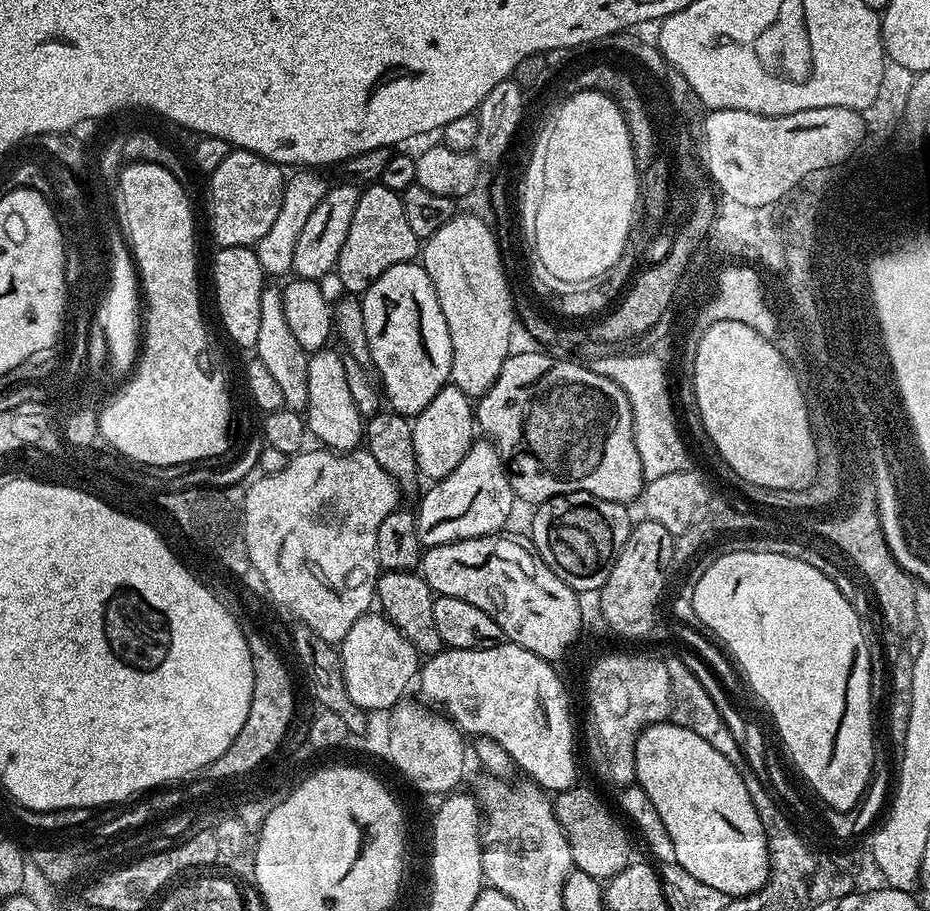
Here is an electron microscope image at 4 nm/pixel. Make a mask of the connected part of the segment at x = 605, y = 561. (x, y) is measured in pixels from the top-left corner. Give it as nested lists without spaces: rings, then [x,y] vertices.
[[[564,492],[560,496],[551,496],[535,509],[532,516],[532,532],[530,539],[537,554],[545,560],[550,568],[564,583],[568,583],[577,594],[595,593],[603,588],[606,578],[612,569],[612,561],[616,553],[632,533],[633,517],[628,517],[629,509],[618,502],[610,502],[606,498],[594,498],[589,492]]]

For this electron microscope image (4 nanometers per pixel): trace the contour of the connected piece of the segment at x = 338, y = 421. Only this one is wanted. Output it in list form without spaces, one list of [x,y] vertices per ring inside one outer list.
[[[325,346],[308,357],[306,370],[306,423],[313,437],[321,440],[325,449],[333,452],[351,452],[361,447],[366,436],[366,424],[346,382],[346,366],[341,353],[331,352]]]

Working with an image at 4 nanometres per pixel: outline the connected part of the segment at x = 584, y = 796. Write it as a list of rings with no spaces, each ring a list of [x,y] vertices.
[[[573,786],[555,793],[556,821],[560,823],[566,834],[573,867],[596,880],[606,882],[619,874],[628,863],[631,863],[632,848],[628,845],[628,832],[616,821],[617,813],[615,811],[612,813],[600,801],[598,793],[580,787]]]

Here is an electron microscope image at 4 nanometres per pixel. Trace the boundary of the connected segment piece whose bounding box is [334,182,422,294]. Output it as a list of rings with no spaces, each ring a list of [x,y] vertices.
[[[372,182],[361,191],[358,206],[354,206],[354,218],[350,221],[342,254],[338,254],[334,276],[340,279],[345,293],[363,294],[390,266],[415,261],[421,248],[422,241],[410,230],[406,210],[402,210],[401,193]]]

